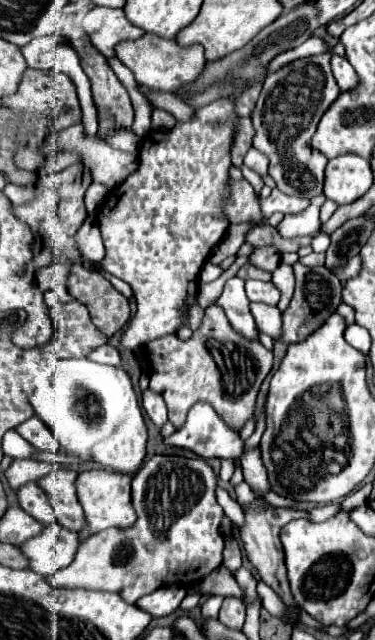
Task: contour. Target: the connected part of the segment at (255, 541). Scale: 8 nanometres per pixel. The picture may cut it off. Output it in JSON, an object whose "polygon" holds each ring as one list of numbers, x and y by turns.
{"polygon":[[255,495,253,503,249,503,249,507,245,507,243,513,245,513,245,523,243,523,243,527,239,529,239,537,241,537,241,541,243,541,243,549,245,549,247,559,249,559,251,565,257,569,261,581,265,581,265,583,283,599,283,603,287,605,291,617,297,619,297,615,295,615,295,611,293,611,293,609,295,609,295,603,293,603,293,597,291,597,291,591,289,591,289,581,287,581,287,571,285,571,280,531,285,526,285,523,289,523,294,519,305,518,309,520,307,512,286,507,271,507,271,505,268,505,263,500,263,497]]}

